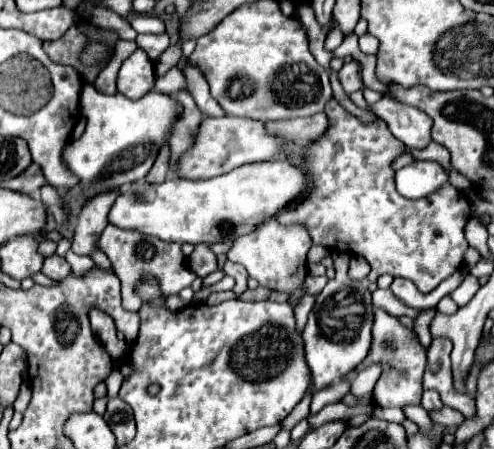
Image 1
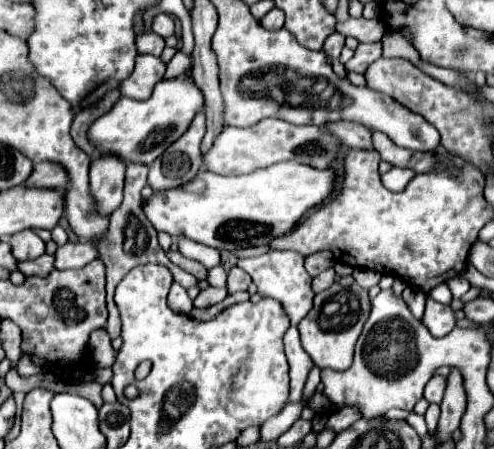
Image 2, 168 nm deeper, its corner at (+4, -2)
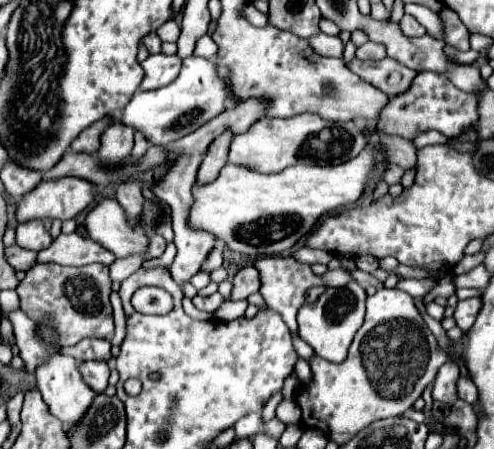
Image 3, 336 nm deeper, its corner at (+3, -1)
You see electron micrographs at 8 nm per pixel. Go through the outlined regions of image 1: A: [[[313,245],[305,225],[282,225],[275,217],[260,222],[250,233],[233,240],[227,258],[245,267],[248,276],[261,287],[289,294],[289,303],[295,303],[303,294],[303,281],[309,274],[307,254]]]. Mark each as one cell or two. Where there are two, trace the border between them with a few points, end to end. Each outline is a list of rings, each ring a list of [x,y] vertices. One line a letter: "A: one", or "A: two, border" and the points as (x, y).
A: one

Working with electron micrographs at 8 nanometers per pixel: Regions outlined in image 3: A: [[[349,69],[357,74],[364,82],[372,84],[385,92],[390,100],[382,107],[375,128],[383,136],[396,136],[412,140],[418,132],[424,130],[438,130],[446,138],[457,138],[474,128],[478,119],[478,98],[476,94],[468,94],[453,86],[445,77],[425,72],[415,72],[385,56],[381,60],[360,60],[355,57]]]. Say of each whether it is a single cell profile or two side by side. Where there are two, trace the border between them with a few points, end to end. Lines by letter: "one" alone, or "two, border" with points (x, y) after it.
A: two, border (417, 73), (407, 89), (390, 98)

